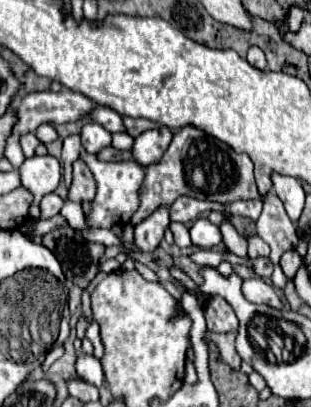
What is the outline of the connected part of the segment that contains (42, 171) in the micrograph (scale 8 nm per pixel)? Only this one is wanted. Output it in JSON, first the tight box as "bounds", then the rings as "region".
{"bounds":[19,155,61,218],"region":[[[53,155],[31,157],[31,159],[25,159],[25,163],[19,169],[19,175],[21,175],[23,187],[33,193],[29,215],[32,218],[39,218],[41,197],[55,191],[61,181],[61,163]]]}

